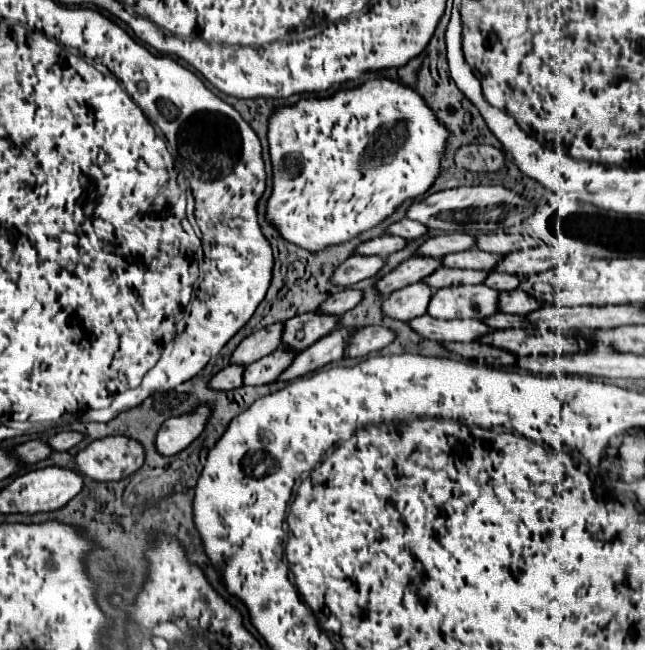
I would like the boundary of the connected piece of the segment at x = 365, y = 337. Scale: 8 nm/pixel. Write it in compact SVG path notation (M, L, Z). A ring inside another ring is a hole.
M365 326L359 328L355 338L351 338L345 356L365 356L369 352L377 352L395 340L395 332L385 326Z

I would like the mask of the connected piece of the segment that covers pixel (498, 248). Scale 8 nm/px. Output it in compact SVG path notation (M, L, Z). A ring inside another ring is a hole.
M477 234L477 248L485 252L495 252L495 254L511 254L515 250L523 250L529 246L537 246L537 238L523 236L523 234Z

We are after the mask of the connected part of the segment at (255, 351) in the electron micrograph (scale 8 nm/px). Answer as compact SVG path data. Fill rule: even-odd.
M277 322L263 330L253 332L231 354L231 364L247 366L247 364L263 358L265 354L271 354L273 350L279 348L279 338L283 338L283 322Z

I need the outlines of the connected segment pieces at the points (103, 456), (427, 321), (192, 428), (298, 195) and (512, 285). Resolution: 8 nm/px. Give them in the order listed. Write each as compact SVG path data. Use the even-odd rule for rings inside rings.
M107 436L91 442L77 454L77 470L101 482L119 480L135 474L143 466L145 450L127 436Z
M429 314L411 320L409 326L437 342L473 342L493 332L493 328L481 320L439 320Z
M207 406L203 410L191 410L191 414L183 414L179 418L169 418L163 422L155 446L161 454L171 456L185 450L201 432L207 422Z
M369 78L361 86L349 88L349 90L337 90L329 98L307 98L307 100L299 100L293 106L279 106L271 112L269 126L267 126L273 190L271 190L271 196L267 200L265 218L267 218L267 222L271 222L271 226L275 226L279 230L283 240L287 240L287 242L291 242L307 252L319 252L331 244L349 242L357 234L367 232L367 230L375 228L377 224L381 224L383 220L387 220L391 214L397 212L397 208L403 202L419 200L437 182L437 178L441 176L441 170L443 170L441 160L443 160L443 154L449 146L449 138L451 138L451 132L447 132L447 126L443 126L439 122L439 118L435 118L435 112L427 106L427 100L415 88L409 88L403 82L389 80L389 78Z
M491 272L485 280L485 284L489 288L495 288L499 292L503 290L515 290L521 286L521 282L525 280L525 276L519 276L519 274L503 274L503 272Z

